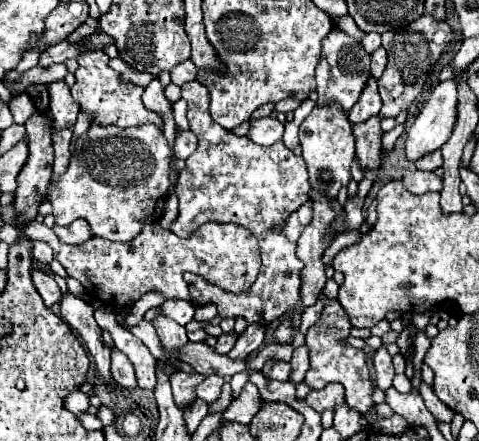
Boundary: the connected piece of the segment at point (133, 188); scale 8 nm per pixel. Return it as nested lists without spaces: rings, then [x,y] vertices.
[[[91,124],[89,130],[75,140],[75,156],[71,156],[65,174],[57,178],[55,184],[49,184],[45,198],[53,204],[55,222],[67,226],[77,218],[89,222],[91,234],[97,238],[113,242],[133,240],[145,224],[159,222],[163,206],[169,194],[169,158],[173,158],[173,148],[169,146],[163,130],[155,124],[143,124],[141,128],[117,128],[117,126],[99,126]]]

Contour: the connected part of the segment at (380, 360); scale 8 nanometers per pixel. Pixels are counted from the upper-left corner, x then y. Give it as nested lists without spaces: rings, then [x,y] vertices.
[[[381,346],[375,356],[373,356],[373,366],[375,366],[375,374],[377,374],[377,386],[381,390],[387,390],[391,388],[391,382],[393,382],[393,362],[391,362],[391,356],[387,352],[385,346]]]

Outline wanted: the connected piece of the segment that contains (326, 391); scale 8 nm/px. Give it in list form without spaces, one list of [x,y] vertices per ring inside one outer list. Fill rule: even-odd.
[[[327,384],[325,388],[321,390],[311,390],[305,398],[305,402],[317,410],[317,412],[323,412],[323,410],[329,410],[329,408],[335,408],[339,404],[345,402],[345,388],[341,384]]]

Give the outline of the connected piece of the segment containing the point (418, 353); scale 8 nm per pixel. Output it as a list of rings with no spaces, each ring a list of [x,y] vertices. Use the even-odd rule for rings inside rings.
[[[418,330],[414,338],[415,352],[413,354],[412,363],[414,366],[414,376],[411,380],[413,391],[418,392],[421,383],[421,368],[425,353],[431,345],[429,338],[424,331]]]

